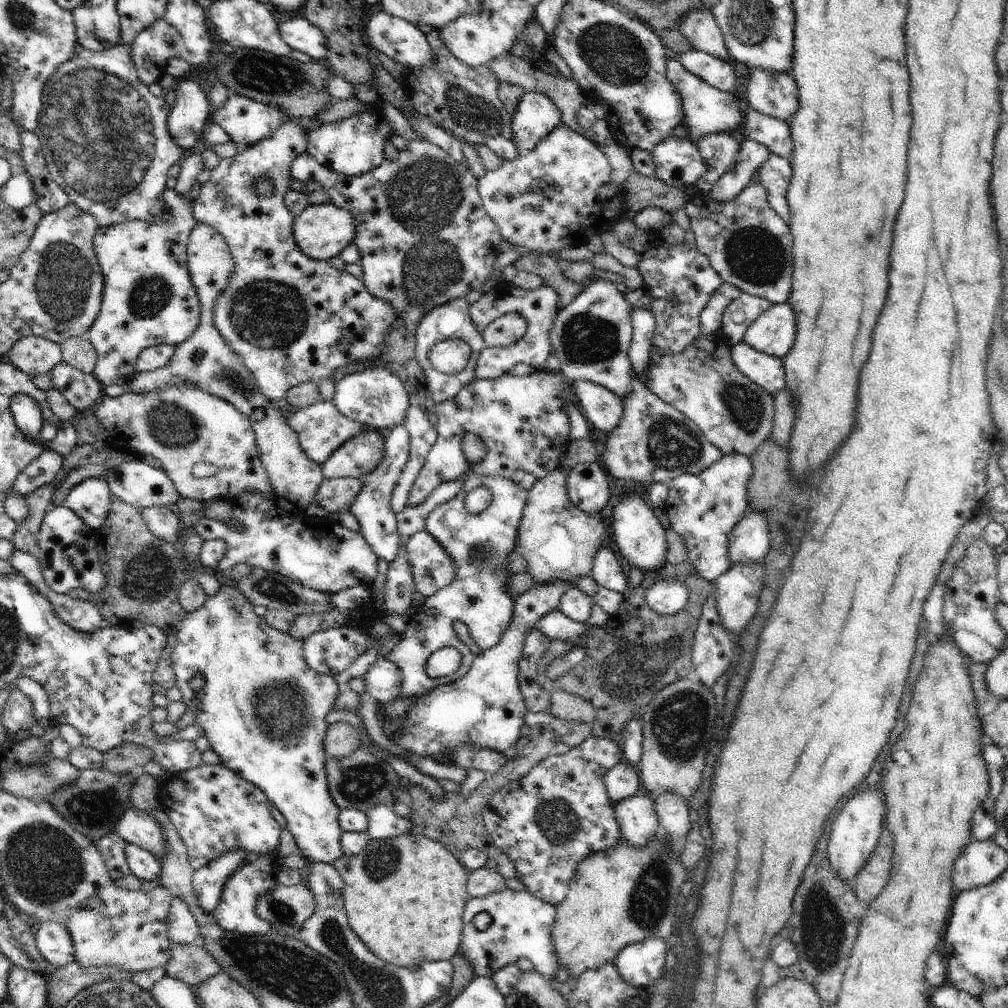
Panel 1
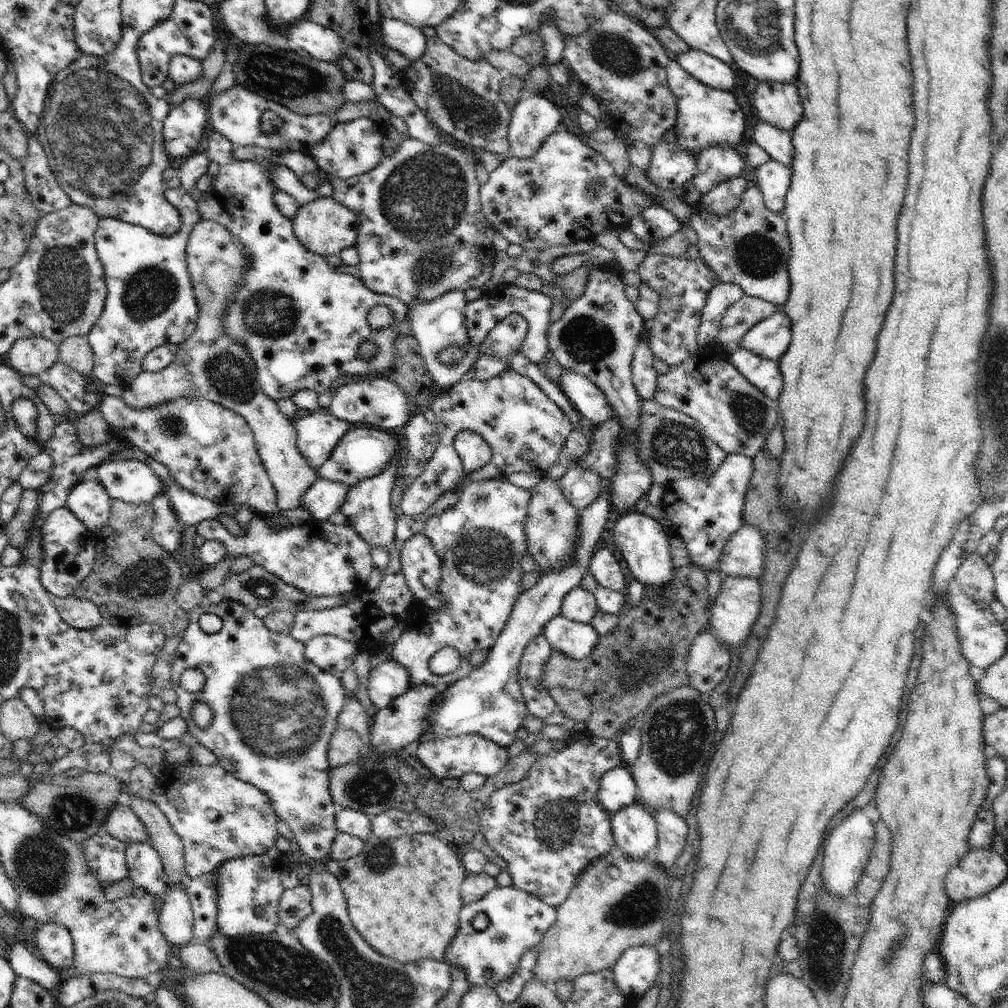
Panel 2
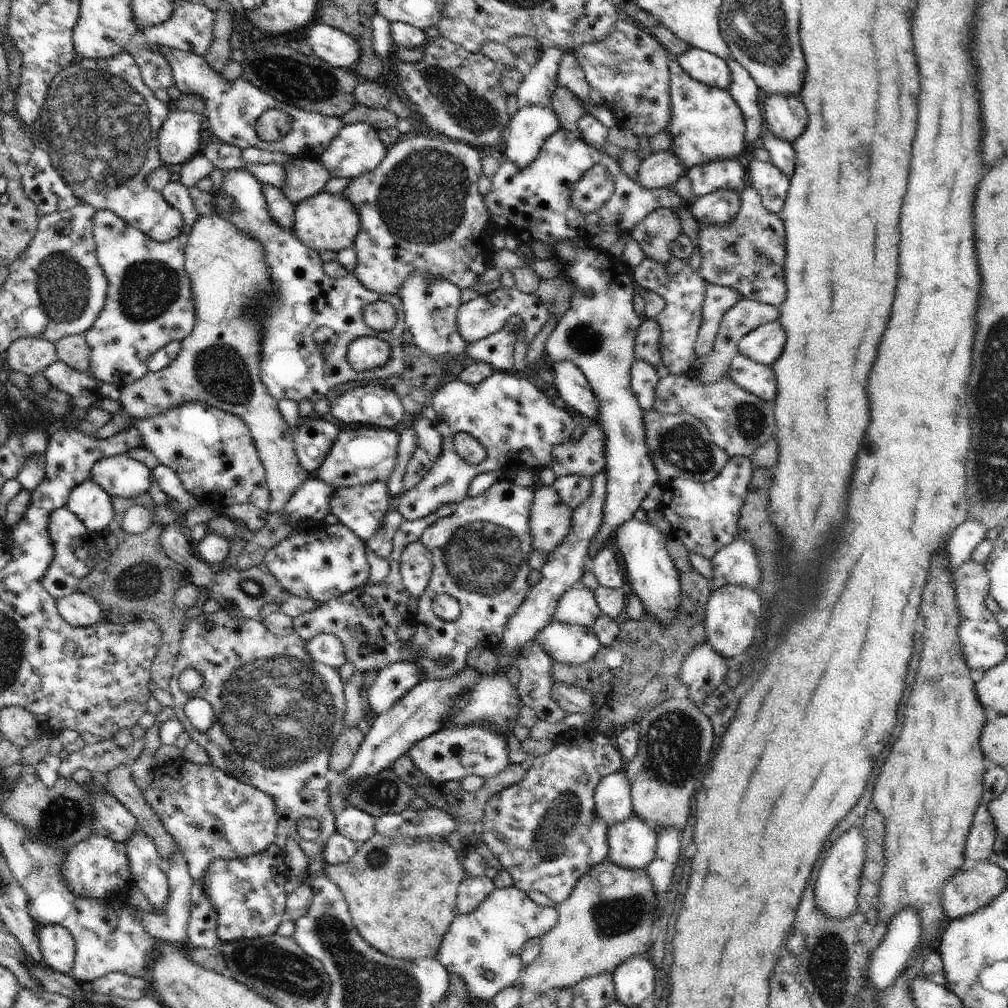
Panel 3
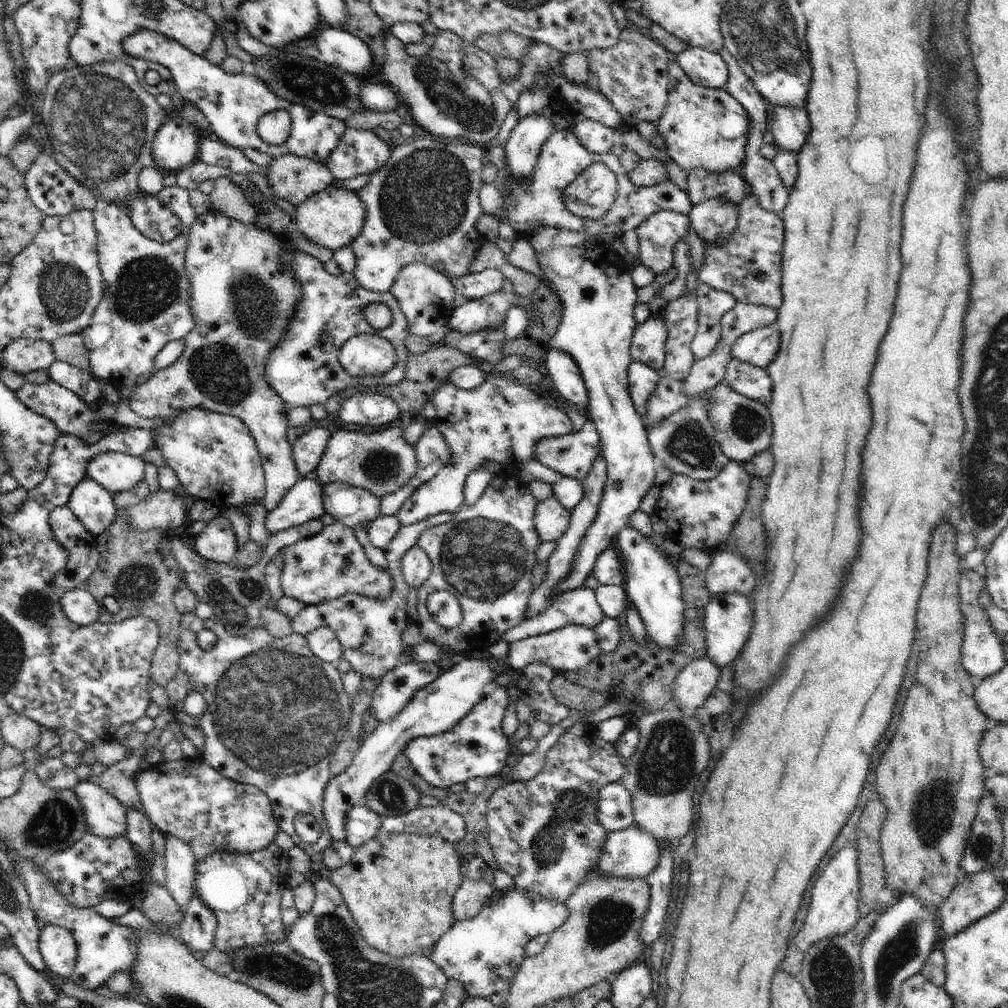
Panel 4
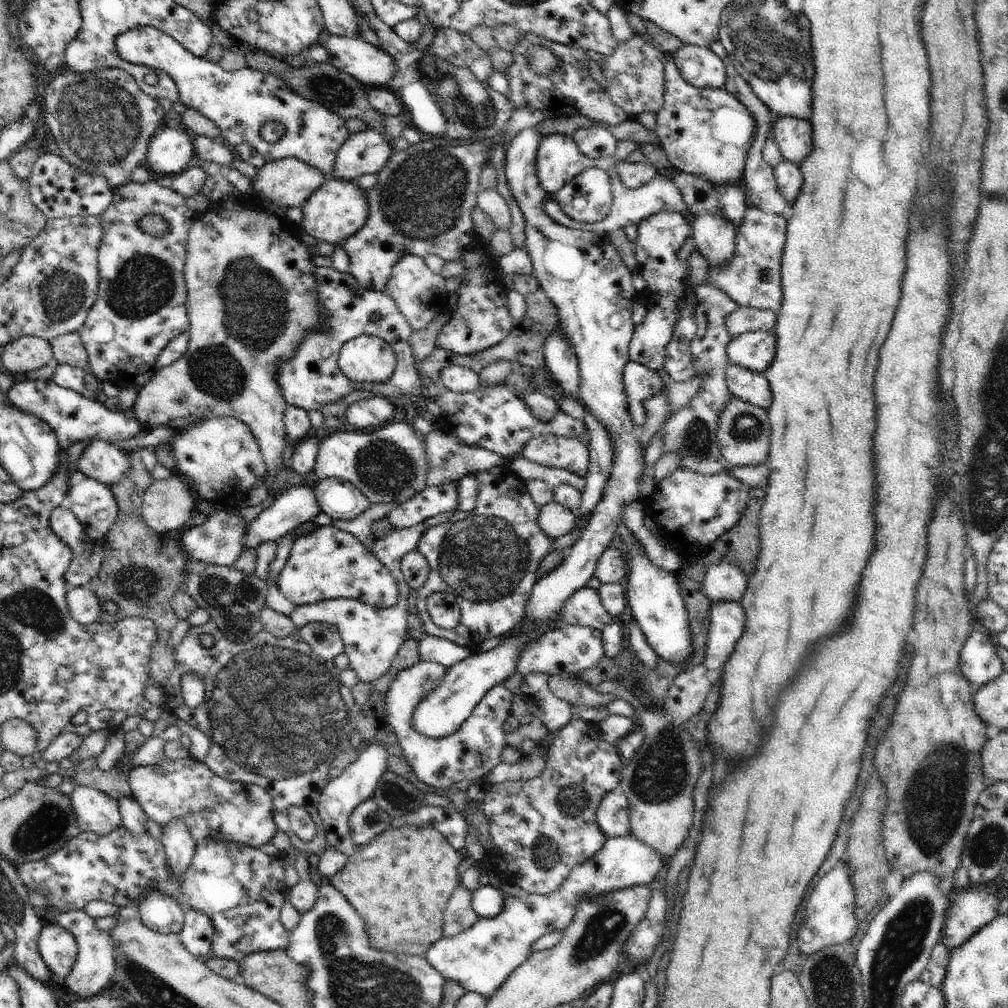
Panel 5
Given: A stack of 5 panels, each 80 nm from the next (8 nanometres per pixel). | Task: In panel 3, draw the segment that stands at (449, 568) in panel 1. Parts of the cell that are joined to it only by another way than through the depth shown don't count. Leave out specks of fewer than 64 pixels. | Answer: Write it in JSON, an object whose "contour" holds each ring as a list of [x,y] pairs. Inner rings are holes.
{"contour":[[[416,540],[409,545],[401,555],[401,578],[405,588],[411,595],[419,598],[419,595],[430,583],[433,561],[429,551]]]}

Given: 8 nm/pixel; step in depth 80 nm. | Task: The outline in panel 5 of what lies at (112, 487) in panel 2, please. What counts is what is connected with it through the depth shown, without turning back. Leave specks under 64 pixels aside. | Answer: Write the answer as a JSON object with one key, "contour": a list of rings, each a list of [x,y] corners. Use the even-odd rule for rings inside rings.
{"contour":[[[91,440],[78,460],[77,471],[79,476],[111,487],[130,472],[130,456],[122,452],[116,442]]]}

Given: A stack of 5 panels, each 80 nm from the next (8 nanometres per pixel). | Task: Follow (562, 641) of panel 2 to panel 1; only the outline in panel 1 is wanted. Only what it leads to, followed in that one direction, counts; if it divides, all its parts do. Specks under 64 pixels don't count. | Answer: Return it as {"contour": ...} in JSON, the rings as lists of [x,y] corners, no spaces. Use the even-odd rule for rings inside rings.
{"contour":[[[558,610],[548,612],[536,624],[549,640],[566,640],[566,642],[580,640],[580,636],[588,632],[588,626],[586,623],[573,622]]]}

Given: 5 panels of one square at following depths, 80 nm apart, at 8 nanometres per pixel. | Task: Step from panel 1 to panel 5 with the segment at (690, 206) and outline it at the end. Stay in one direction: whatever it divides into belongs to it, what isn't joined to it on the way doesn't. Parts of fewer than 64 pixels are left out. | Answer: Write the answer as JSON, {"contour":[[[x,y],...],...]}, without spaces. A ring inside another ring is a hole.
{"contour":[[[748,204],[742,225],[735,234],[734,256],[722,268],[708,268],[706,284],[724,290],[739,306],[778,312],[782,304],[780,262],[786,242],[786,220],[780,215],[769,214]]]}

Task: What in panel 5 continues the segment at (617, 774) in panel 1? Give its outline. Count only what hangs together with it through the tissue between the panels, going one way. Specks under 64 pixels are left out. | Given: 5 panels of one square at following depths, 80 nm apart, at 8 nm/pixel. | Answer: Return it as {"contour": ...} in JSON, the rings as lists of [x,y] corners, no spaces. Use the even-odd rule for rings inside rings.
{"contour":[[[620,786],[610,790],[602,798],[596,812],[596,822],[605,839],[625,836],[630,832],[630,812],[628,810],[630,810],[628,798],[624,796]]]}

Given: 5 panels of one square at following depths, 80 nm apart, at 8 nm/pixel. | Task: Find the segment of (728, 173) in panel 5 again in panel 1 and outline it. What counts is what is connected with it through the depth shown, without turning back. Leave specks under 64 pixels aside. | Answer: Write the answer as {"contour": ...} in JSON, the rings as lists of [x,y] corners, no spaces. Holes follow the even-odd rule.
{"contour":[[[669,55],[666,60],[667,78],[672,82],[672,86],[676,88],[680,98],[682,98],[682,111],[684,112],[684,120],[682,125],[686,126],[687,133],[685,138],[690,142],[698,143],[702,136],[706,134],[718,134],[718,132],[733,132],[738,126],[744,123],[744,112],[740,110],[738,98],[732,93],[721,92],[718,88],[713,88],[694,76],[692,72],[688,72],[682,64],[677,60],[677,56]]]}

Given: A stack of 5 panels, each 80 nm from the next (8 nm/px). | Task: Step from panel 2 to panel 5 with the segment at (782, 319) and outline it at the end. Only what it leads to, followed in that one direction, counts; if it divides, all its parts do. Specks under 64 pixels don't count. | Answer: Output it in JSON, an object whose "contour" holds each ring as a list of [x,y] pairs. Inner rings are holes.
{"contour":[[[749,331],[734,336],[726,346],[730,365],[740,364],[754,372],[764,372],[776,352],[776,338],[768,331]]]}

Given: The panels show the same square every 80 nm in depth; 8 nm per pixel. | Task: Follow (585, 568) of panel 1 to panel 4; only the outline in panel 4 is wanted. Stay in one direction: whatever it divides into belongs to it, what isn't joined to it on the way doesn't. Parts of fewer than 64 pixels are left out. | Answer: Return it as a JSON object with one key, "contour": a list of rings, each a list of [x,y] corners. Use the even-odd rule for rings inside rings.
{"contour":[[[554,497],[542,500],[534,510],[534,526],[540,544],[560,541],[568,531],[571,512]]]}

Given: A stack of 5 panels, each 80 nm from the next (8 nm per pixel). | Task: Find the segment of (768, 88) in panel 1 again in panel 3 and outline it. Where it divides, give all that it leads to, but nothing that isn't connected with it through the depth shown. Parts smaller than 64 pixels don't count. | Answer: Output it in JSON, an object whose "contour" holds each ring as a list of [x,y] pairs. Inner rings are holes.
{"contour":[[[798,96],[762,97],[764,128],[782,141],[794,144],[808,124],[806,106]]]}

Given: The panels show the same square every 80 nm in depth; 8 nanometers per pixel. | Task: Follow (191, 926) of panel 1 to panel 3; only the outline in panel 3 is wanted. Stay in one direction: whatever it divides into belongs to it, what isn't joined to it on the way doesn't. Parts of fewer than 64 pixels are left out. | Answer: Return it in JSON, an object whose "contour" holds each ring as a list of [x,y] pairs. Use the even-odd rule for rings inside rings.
{"contour":[[[180,849],[169,858],[169,862],[165,865],[164,869],[169,885],[169,904],[166,913],[162,915],[142,913],[139,920],[144,931],[147,931],[147,934],[152,936],[156,941],[185,946],[191,908],[190,892],[195,881],[189,874],[185,855]]]}

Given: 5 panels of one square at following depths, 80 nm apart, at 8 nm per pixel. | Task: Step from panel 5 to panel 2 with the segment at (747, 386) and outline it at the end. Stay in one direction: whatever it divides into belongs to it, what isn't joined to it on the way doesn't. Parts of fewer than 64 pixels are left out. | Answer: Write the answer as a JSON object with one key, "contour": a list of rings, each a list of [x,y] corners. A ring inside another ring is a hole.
{"contour":[[[744,348],[736,350],[728,356],[728,360],[752,386],[756,386],[760,392],[764,392],[768,398],[776,400],[782,392],[782,372],[778,370],[778,364],[752,354]]]}

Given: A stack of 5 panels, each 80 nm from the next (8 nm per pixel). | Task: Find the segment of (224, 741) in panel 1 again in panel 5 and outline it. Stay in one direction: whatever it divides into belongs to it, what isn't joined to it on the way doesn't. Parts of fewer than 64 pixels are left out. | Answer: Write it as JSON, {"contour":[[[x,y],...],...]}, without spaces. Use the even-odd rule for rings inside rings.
{"contour":[[[209,621],[207,624],[200,625],[199,627],[191,627],[190,630],[188,630],[186,636],[182,638],[182,642],[180,642],[180,645],[177,647],[175,658],[177,666],[174,668],[174,672],[170,674],[168,681],[164,686],[162,686],[164,689],[165,698],[167,700],[166,702],[169,705],[169,710],[178,719],[184,720],[186,724],[189,724],[190,726],[193,726],[194,728],[202,731],[206,737],[210,739],[210,750],[208,751],[206,758],[204,758],[204,764],[206,764],[208,768],[210,768],[212,772],[214,772],[217,776],[224,778],[224,780],[252,784],[260,786],[260,788],[266,790],[268,794],[270,794],[270,798],[273,800],[273,818],[278,831],[286,833],[292,840],[292,846],[296,849],[305,851],[308,854],[320,854],[328,847],[328,840],[326,840],[327,837],[326,832],[324,831],[324,824],[322,824],[320,814],[318,814],[318,804],[324,788],[326,788],[330,782],[328,779],[328,772],[331,766],[330,759],[344,744],[345,740],[350,736],[352,715],[355,710],[356,702],[352,696],[351,689],[347,688],[341,683],[339,676],[340,670],[332,661],[328,662],[328,660],[324,660],[324,658],[320,658],[314,654],[312,648],[308,646],[308,644],[306,644],[302,638],[300,638],[300,634],[293,633],[287,638],[278,639],[270,634],[270,632],[265,632],[263,629],[261,629],[260,632],[258,632],[254,638],[250,638],[248,642],[242,642],[242,644],[234,644],[234,642],[230,642],[228,638],[225,638],[224,634],[220,632],[220,628],[218,628],[218,626],[216,626],[216,624],[211,621]],[[206,632],[215,638],[214,645],[211,648],[204,648],[204,646],[202,646],[202,642],[200,642],[200,636],[202,636],[202,634],[206,634]],[[186,672],[194,672],[194,674],[198,674],[198,676],[202,678],[202,682],[204,682],[206,700],[204,700],[204,704],[200,704],[198,708],[188,708],[188,706],[185,706],[183,702],[182,676],[184,676]],[[290,806],[304,807],[310,816],[312,816],[312,820],[314,820],[314,824],[316,824],[316,838],[314,838],[314,840],[310,842],[304,842],[304,840],[301,840],[292,831],[288,817],[288,808],[290,808]]]}

